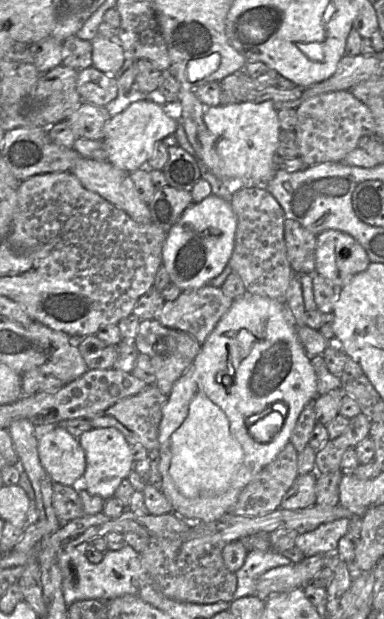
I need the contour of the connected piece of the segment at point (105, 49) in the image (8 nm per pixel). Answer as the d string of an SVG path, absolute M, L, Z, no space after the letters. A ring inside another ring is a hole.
M99 35L91 40L91 45L92 66L107 75L115 76L125 60L121 45Z

